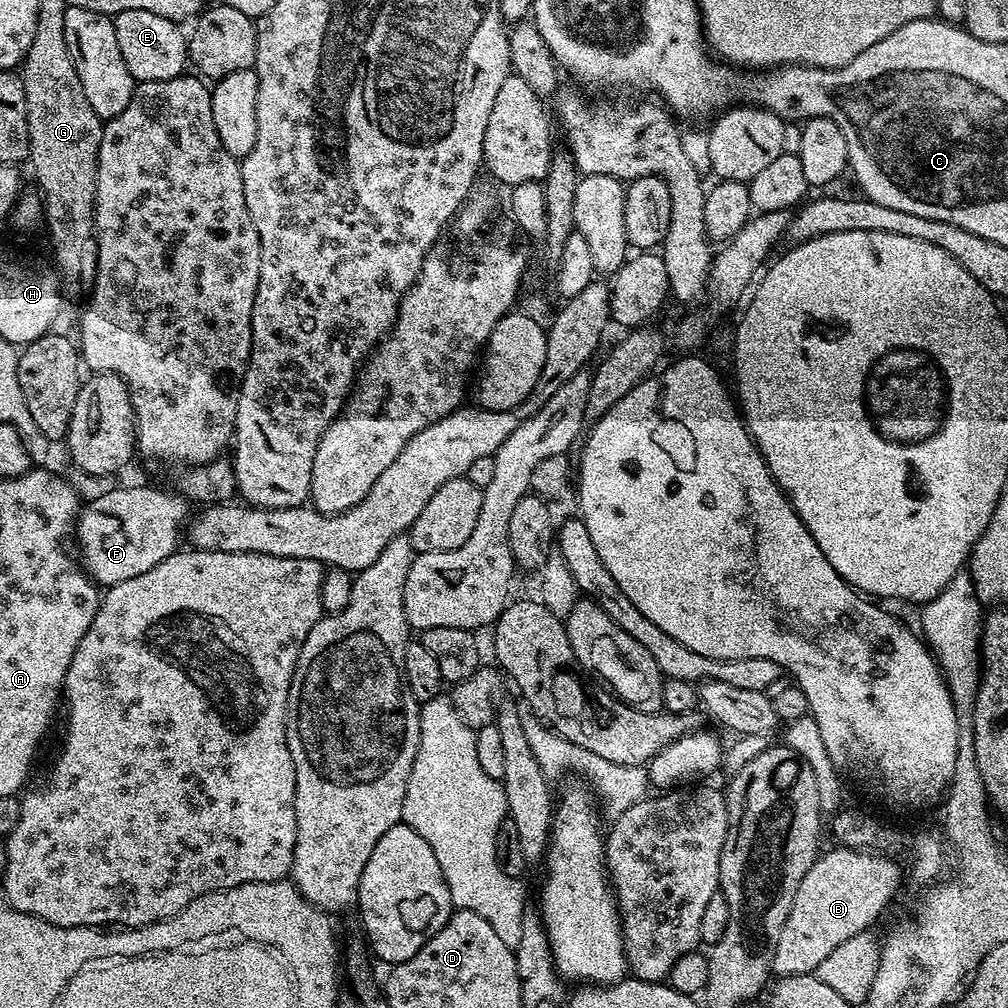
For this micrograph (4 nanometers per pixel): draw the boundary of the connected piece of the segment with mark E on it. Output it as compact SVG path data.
M122 10L114 17L112 25L118 38L118 50L122 50L122 62L126 62L126 70L130 70L133 81L162 82L185 75L189 63L188 36L181 25L147 10Z

